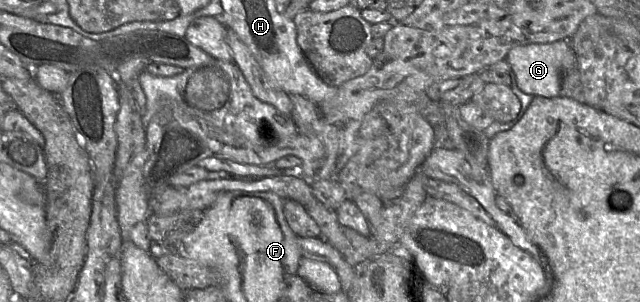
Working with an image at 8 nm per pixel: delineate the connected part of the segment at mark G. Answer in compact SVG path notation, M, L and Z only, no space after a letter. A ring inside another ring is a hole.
M568 40L516 46L508 52L506 60L515 74L519 90L533 97L544 98L560 96L562 74L578 66L576 55Z

